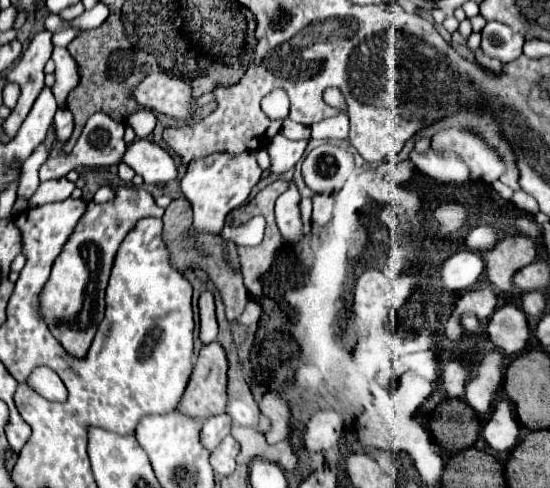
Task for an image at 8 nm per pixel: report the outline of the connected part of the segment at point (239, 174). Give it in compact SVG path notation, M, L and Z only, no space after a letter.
M228 151L212 153L208 157L200 157L190 161L186 175L180 179L182 193L188 197L194 209L194 231L208 233L208 235L220 235L225 223L226 213L234 207L240 207L248 201L252 187L258 181L258 163L256 151L244 151L240 155L232 155Z

